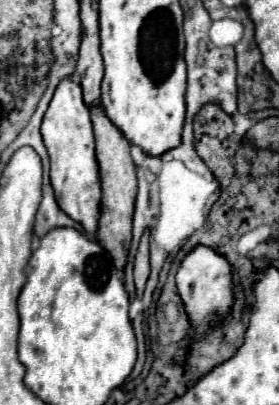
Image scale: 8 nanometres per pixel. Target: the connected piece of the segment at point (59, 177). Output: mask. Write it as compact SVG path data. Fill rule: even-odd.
M65 79L55 89L49 109L43 117L41 135L51 159L51 187L55 191L57 205L73 221L81 223L85 233L95 239L97 233L97 201L101 201L101 185L97 185L97 159L95 159L95 139L91 129L89 107L83 103L81 87Z

